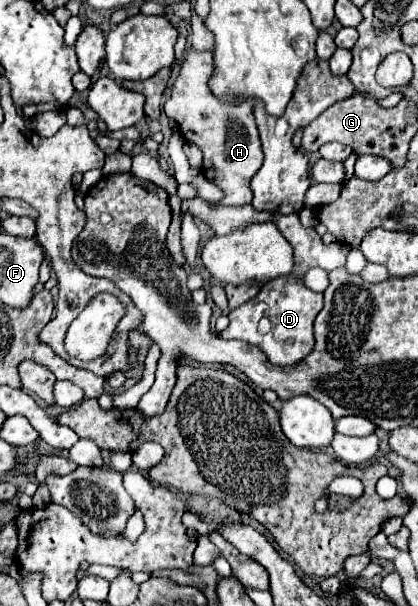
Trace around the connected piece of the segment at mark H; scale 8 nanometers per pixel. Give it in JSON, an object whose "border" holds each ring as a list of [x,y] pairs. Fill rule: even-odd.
{"border":[[[189,47],[185,59],[181,61],[181,71],[171,87],[171,97],[165,101],[163,109],[169,119],[177,121],[183,139],[195,143],[203,151],[203,175],[225,191],[221,203],[249,205],[253,199],[249,183],[263,161],[253,109],[247,101],[237,101],[229,105],[213,95],[213,91],[209,89],[209,79],[213,71],[213,53]]]}

